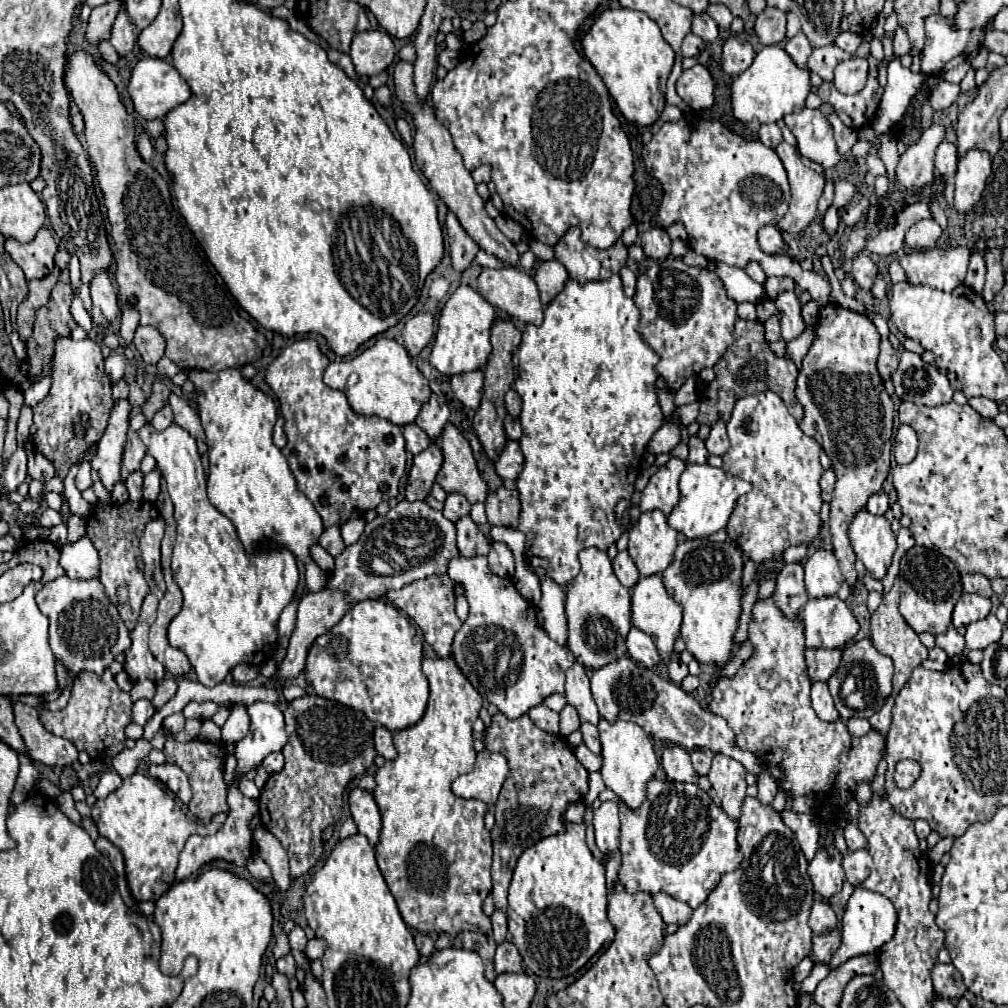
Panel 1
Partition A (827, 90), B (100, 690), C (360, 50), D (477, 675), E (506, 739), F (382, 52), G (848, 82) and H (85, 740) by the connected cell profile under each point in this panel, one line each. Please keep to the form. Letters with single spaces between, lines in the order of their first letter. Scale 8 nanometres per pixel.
A
B H
C F
D
E
G

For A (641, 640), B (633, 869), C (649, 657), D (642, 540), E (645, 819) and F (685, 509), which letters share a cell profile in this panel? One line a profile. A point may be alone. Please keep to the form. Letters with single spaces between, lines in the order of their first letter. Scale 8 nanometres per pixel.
A C
B E
D
F

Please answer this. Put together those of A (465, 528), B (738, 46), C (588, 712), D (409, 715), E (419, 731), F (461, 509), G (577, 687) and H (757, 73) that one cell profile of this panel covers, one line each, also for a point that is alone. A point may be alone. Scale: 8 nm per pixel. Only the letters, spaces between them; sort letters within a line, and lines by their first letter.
A
B
C G
D
E
F
H

